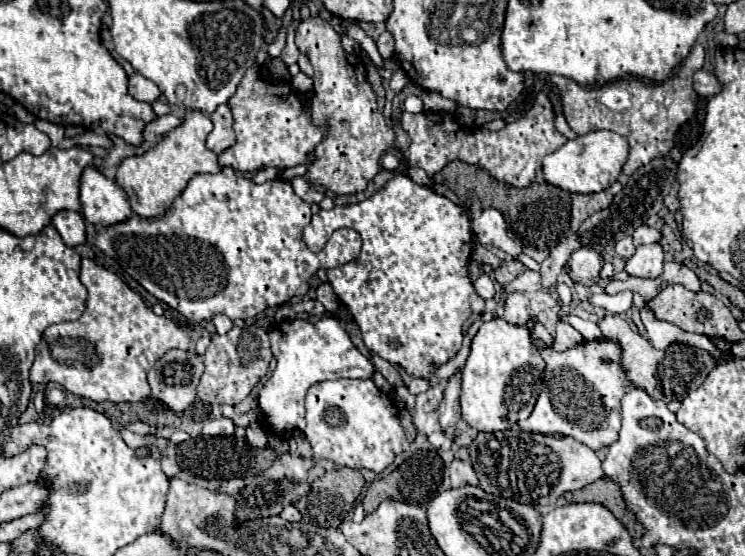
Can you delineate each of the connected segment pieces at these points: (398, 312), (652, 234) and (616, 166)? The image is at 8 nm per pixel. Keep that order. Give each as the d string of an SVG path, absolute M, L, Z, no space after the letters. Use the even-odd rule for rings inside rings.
M400 173L390 183L386 183L382 191L364 199L362 203L350 207L334 207L332 211L320 209L320 213L316 213L304 227L304 243L308 249L324 249L330 235L340 227L358 231L364 247L358 259L328 269L328 281L334 293L348 305L354 321L362 331L364 345L392 365L402 367L410 377L428 379L430 387L436 387L438 377L434 375L434 369L454 359L460 351L464 337L462 323L470 315L484 311L484 299L476 295L466 269L472 251L472 229L466 211L462 211L444 195L422 187L408 175ZM392 339L398 339L402 347L390 349L388 343Z
M640 225L636 231L634 231L634 245L640 247L640 245L648 245L648 243L656 243L660 241L660 231L656 231L654 227L648 227L648 225Z
M606 129L590 131L582 137L568 141L560 149L544 157L542 161L544 179L570 193L596 193L610 187L618 179L618 175L622 173L622 165L628 159L628 151L630 145L622 135Z

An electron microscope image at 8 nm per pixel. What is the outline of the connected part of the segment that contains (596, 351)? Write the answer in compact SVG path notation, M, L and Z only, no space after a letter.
M592 341L576 345L564 353L556 353L550 347L540 355L546 361L544 389L532 415L522 423L524 431L532 433L560 433L574 437L576 441L598 451L618 439L620 431L620 399L632 387L624 383L624 369L620 367L620 347L612 341Z

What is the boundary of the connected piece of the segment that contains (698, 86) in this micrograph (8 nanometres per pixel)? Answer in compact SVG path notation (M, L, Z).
M700 69L694 73L694 91L702 97L712 97L722 93L722 83L716 79L714 73Z

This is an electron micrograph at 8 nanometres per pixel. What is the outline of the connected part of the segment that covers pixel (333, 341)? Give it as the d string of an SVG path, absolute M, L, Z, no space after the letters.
M330 315L322 317L318 323L304 319L284 321L270 331L270 345L272 355L276 357L276 369L260 389L258 405L276 433L304 429L304 395L314 383L342 377L370 379L374 375L374 365L370 363L370 359L354 347L340 321Z

